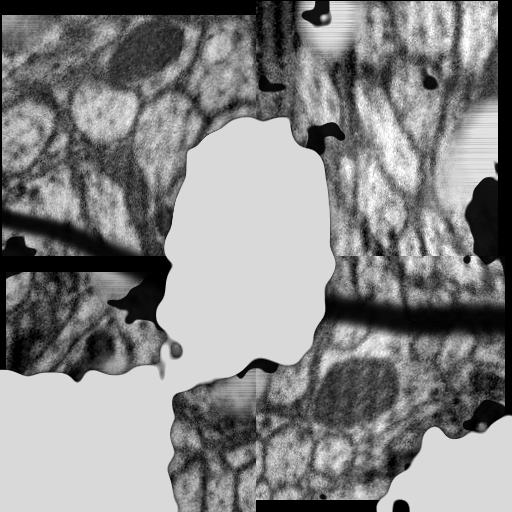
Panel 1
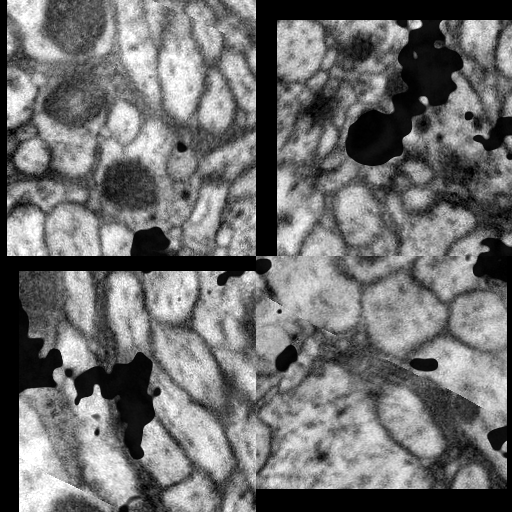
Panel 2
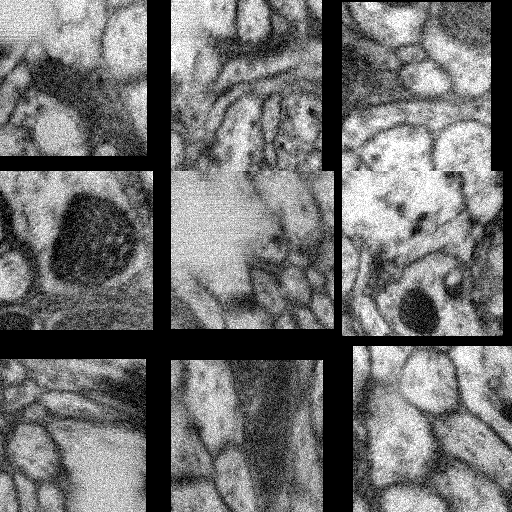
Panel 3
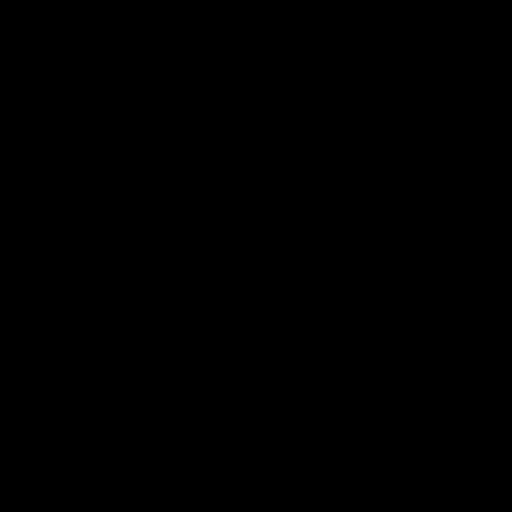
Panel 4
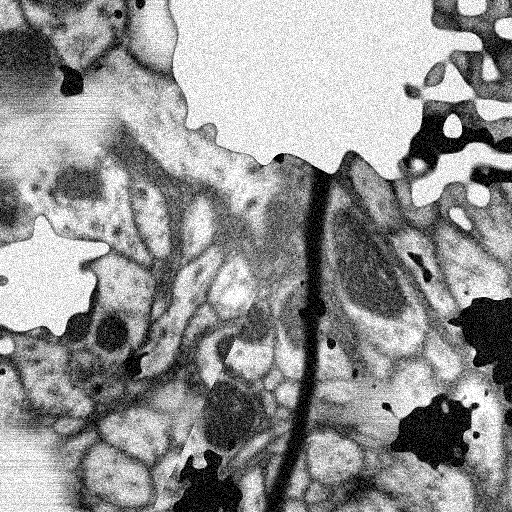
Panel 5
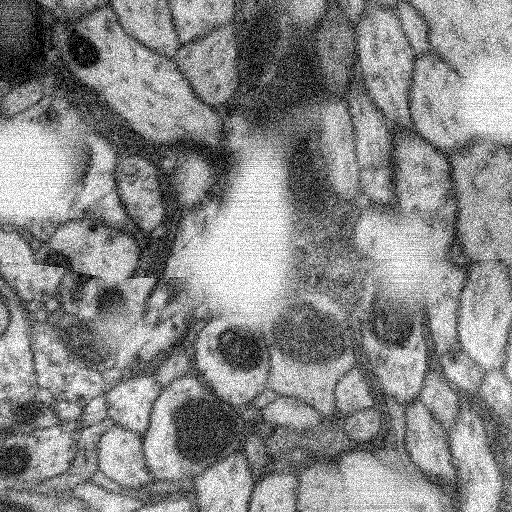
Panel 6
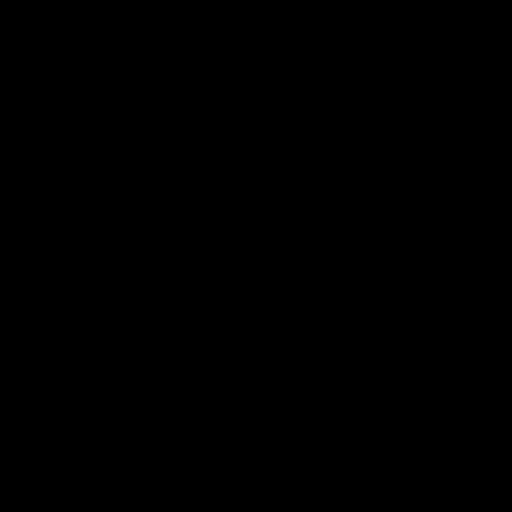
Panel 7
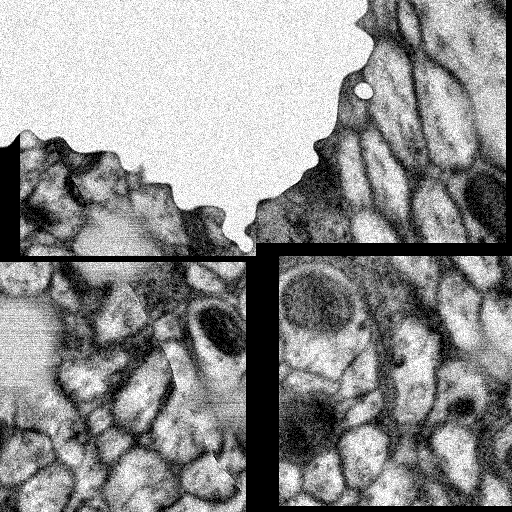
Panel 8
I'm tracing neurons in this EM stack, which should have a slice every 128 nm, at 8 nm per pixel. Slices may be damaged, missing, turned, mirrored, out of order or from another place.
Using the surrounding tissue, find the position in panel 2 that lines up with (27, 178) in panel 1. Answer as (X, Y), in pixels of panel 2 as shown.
(281, 389)

